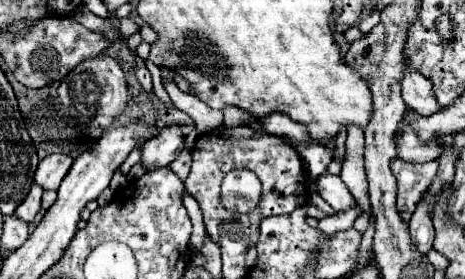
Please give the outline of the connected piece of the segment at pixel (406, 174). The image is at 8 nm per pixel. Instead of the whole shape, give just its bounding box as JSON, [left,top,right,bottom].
[391,158,439,224]

